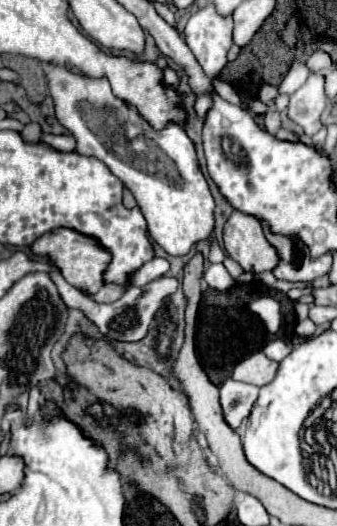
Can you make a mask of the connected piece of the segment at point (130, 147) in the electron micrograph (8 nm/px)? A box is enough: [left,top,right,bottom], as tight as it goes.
[47,66,215,256]

